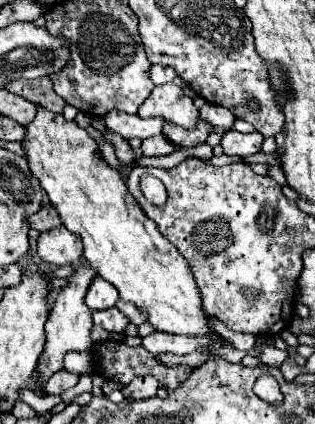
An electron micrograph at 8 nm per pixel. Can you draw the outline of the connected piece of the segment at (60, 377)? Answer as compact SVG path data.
M62 369L62 371L56 371L44 385L40 385L40 389L46 395L62 395L66 389L70 389L78 383L78 377L80 375L74 375L74 373L68 373Z

